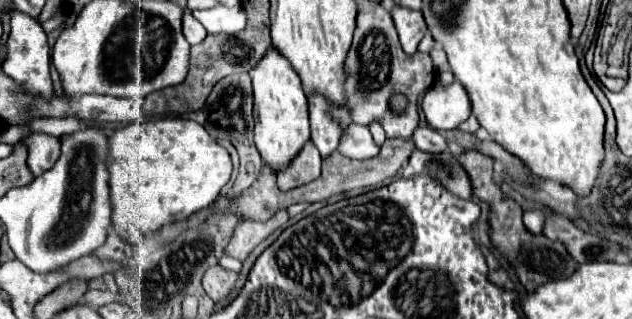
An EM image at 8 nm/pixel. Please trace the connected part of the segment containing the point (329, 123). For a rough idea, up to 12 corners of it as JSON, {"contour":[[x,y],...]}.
{"contour":[[323,96],[309,98],[311,142],[321,158],[339,146],[339,128]]}

